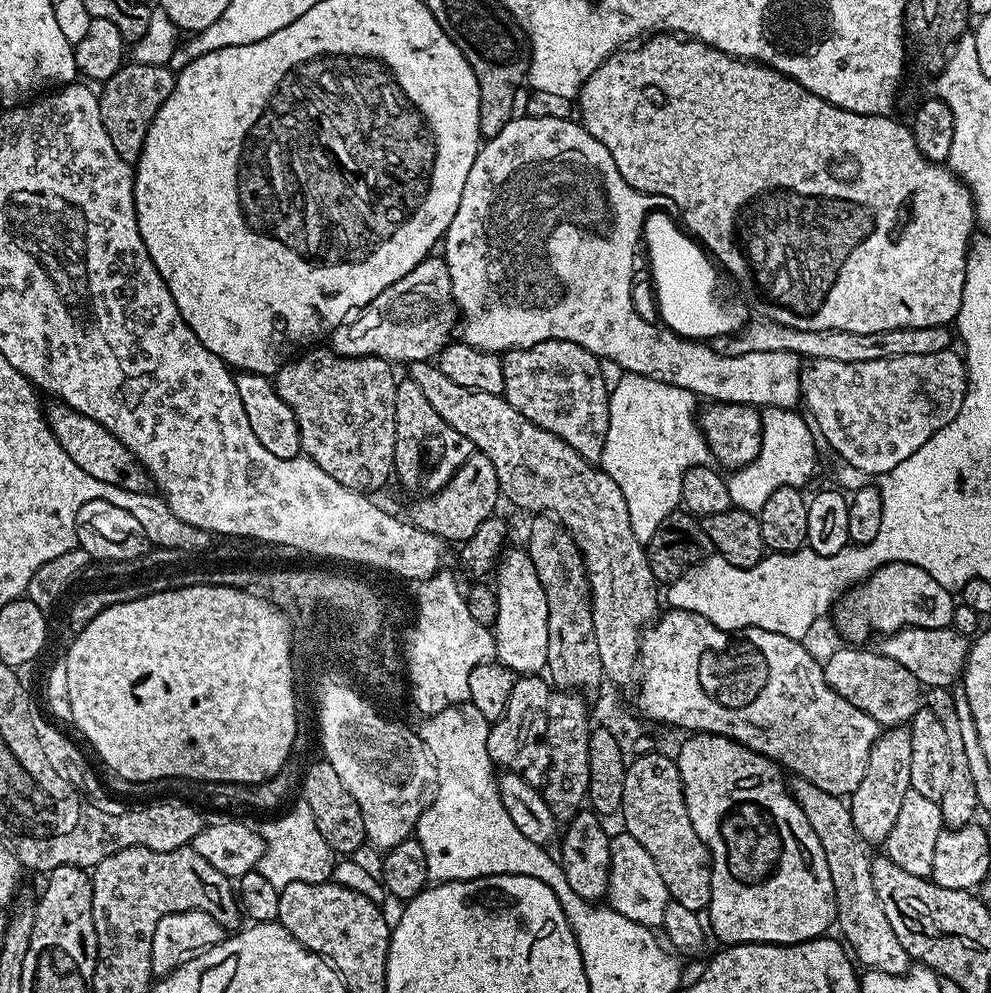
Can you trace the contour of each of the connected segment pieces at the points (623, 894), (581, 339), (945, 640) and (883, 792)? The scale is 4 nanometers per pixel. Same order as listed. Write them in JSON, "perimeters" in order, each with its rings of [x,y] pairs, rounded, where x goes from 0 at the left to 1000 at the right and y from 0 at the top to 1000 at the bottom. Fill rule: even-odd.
{"perimeters":[[[[623,837],[616,846],[616,884],[614,885],[613,913],[624,916],[632,924],[644,928],[659,937],[666,935],[668,923],[672,921],[672,912],[676,903],[672,896],[672,888],[668,888],[668,880],[664,880],[664,872],[660,872],[660,864],[652,860],[648,852],[632,837]]],[[[530,115],[522,116],[511,127],[507,127],[507,131],[503,131],[503,135],[495,139],[489,140],[484,146],[484,153],[478,159],[478,167],[474,167],[474,176],[470,178],[470,183],[466,187],[466,203],[462,203],[462,212],[458,215],[458,224],[454,224],[452,233],[449,234],[446,243],[446,261],[449,270],[452,272],[452,279],[454,280],[454,288],[456,289],[456,301],[459,309],[462,311],[463,317],[466,319],[466,330],[468,326],[468,338],[466,338],[467,345],[486,352],[487,354],[498,354],[508,356],[516,354],[519,350],[534,350],[543,344],[551,344],[552,342],[570,342],[571,344],[579,344],[583,348],[587,348],[591,352],[595,352],[606,364],[613,365],[615,363],[618,367],[623,367],[624,370],[630,371],[631,376],[640,379],[651,379],[652,381],[660,381],[664,385],[672,385],[676,389],[684,389],[688,393],[696,393],[703,400],[715,399],[713,402],[718,405],[726,405],[729,407],[757,407],[766,409],[768,412],[772,411],[797,411],[802,412],[808,406],[809,398],[807,395],[807,372],[809,370],[808,360],[801,358],[800,354],[758,354],[757,356],[733,358],[723,356],[714,344],[707,344],[705,342],[690,341],[683,335],[680,335],[674,329],[667,328],[665,325],[657,326],[654,322],[649,322],[646,319],[646,314],[642,311],[642,306],[638,303],[638,261],[642,258],[642,250],[638,245],[647,241],[647,234],[650,228],[650,222],[653,220],[655,213],[663,211],[674,211],[679,208],[676,199],[671,197],[655,197],[652,193],[645,193],[643,189],[637,189],[632,183],[632,179],[628,179],[628,175],[624,175],[624,167],[620,167],[620,159],[616,159],[616,151],[612,151],[612,147],[607,147],[607,143],[603,143],[603,139],[599,139],[589,130],[589,126],[582,123],[580,120],[574,119],[568,121],[567,119],[555,118],[537,118]]],[[[911,632],[909,636],[893,639],[886,650],[886,656],[894,663],[914,671],[922,683],[933,694],[961,693],[970,684],[973,671],[977,667],[978,646],[970,640],[964,632]]],[[[915,731],[893,732],[878,755],[874,779],[870,779],[870,788],[866,788],[866,796],[860,798],[856,810],[858,820],[862,824],[862,832],[873,851],[888,852],[896,845],[898,836],[902,836],[902,827],[906,824],[910,804],[914,804],[917,797],[918,735]]]]}

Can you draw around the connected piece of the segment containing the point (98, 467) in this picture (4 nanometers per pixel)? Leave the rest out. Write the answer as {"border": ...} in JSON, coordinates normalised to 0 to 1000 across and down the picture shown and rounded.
{"border":[[[60,405],[47,408],[46,418],[50,433],[59,441],[63,453],[67,453],[67,457],[71,457],[71,461],[75,461],[75,465],[79,465],[79,469],[83,469],[83,473],[87,473],[87,477],[99,481],[99,485],[114,487],[123,493],[150,494],[149,474],[140,467],[131,452],[123,449],[123,445],[119,445],[119,441],[115,441],[115,437],[111,437],[111,433],[107,433],[107,429],[95,425],[95,421],[87,421],[87,417],[79,417],[71,409]]]}

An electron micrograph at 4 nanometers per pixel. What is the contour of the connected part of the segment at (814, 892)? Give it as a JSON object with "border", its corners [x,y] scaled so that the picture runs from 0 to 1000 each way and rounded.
{"border":[[[704,737],[693,742],[694,746],[686,753],[686,758],[681,758],[680,764],[686,776],[686,787],[690,793],[692,804],[692,816],[696,820],[696,828],[700,828],[700,836],[704,844],[714,854],[718,862],[718,895],[716,896],[716,908],[712,915],[712,926],[716,932],[716,939],[724,943],[731,953],[741,951],[807,951],[811,947],[822,947],[830,944],[836,934],[841,934],[844,924],[844,905],[842,904],[842,888],[838,888],[838,876],[834,872],[834,860],[829,856],[829,848],[825,848],[825,840],[817,832],[809,812],[799,803],[796,791],[791,790],[787,782],[789,773],[784,766],[775,761],[765,759],[753,751],[746,749],[744,745],[738,745],[725,739]]]}

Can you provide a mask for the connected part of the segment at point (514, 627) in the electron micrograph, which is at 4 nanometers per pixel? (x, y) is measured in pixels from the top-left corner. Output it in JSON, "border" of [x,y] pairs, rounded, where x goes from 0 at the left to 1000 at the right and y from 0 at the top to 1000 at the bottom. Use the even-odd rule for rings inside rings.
{"border":[[[528,551],[517,552],[506,559],[499,573],[498,591],[503,602],[503,622],[498,629],[501,647],[499,664],[511,670],[519,679],[540,681],[548,678],[553,672],[551,663],[551,647],[553,646],[553,615],[551,614],[551,598],[547,598],[547,586],[543,586],[543,578],[539,574],[539,566],[535,566],[532,555]]]}

